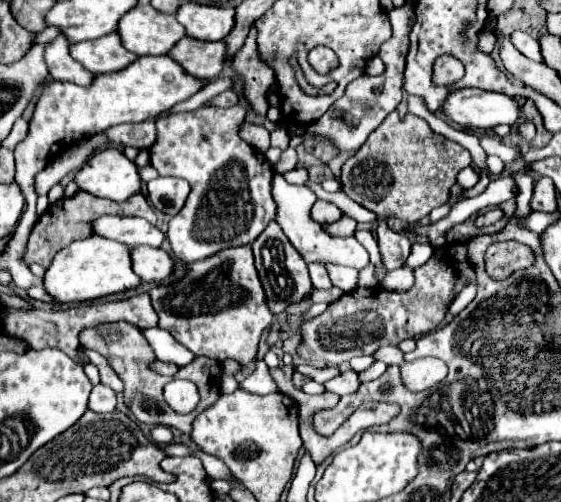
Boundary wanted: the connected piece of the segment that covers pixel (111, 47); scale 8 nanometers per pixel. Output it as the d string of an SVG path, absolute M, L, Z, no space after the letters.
M110 33L104 35L102 39L70 45L70 55L92 73L120 71L136 59L134 53L122 47L118 33Z

